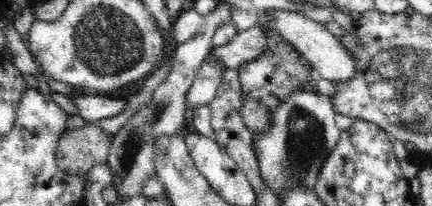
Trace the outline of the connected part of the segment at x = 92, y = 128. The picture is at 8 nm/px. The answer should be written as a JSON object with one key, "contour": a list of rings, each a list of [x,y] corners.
{"contour":[[[86,122],[85,126],[67,127],[55,149],[57,165],[70,177],[86,177],[87,173],[93,169],[97,163],[106,163],[108,160],[109,150],[111,147],[111,135],[106,133],[99,123]]]}

